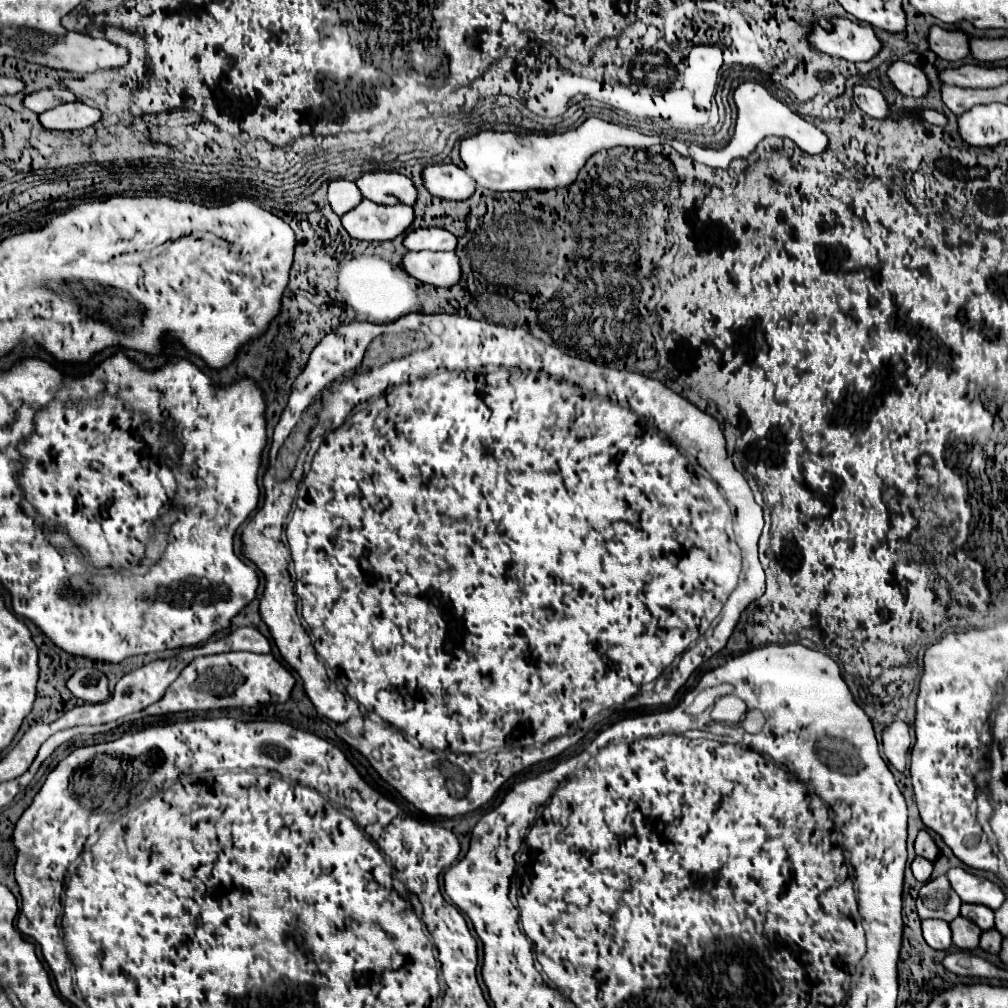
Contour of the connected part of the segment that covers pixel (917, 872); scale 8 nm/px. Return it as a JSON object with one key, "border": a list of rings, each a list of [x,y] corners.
{"border":[[[916,856],[914,862],[912,862],[912,872],[914,872],[914,878],[920,880],[920,882],[928,882],[930,880],[930,874],[932,874],[932,862],[930,860],[924,860],[922,856]]]}

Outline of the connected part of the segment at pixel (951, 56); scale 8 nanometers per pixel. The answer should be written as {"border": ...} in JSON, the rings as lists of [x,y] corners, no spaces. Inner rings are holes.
{"border":[[[932,26],[928,42],[930,48],[948,62],[962,60],[970,54],[970,36],[964,30],[946,30],[942,26]]]}

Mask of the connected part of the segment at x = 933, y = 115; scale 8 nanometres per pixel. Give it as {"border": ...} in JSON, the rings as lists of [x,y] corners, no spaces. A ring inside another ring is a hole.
{"border":[[[922,110],[920,112],[920,116],[926,120],[926,122],[930,122],[930,124],[936,124],[936,126],[946,126],[946,122],[948,122],[948,118],[946,118],[946,114],[942,114],[942,112],[936,112],[936,110]]]}

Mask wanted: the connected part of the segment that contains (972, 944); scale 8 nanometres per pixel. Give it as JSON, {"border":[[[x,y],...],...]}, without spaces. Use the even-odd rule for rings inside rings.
{"border":[[[958,916],[956,920],[950,922],[950,928],[952,928],[952,942],[956,948],[960,948],[960,950],[978,948],[982,930],[976,924],[972,924],[968,918]]]}

